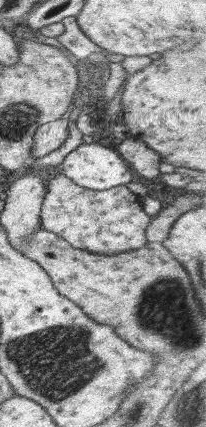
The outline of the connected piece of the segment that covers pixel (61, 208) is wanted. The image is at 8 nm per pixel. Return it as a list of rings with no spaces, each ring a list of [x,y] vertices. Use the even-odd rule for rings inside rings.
[[[60,166],[40,168],[45,196],[41,203],[40,228],[64,238],[74,248],[97,255],[136,251],[147,243],[144,236],[150,217],[142,211],[141,200],[126,187],[96,191],[81,188],[61,173]]]

